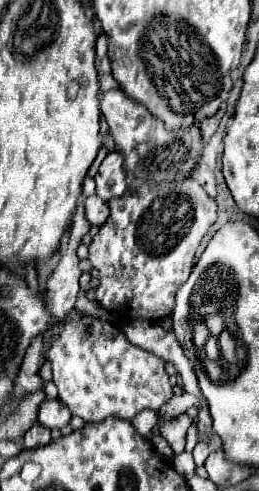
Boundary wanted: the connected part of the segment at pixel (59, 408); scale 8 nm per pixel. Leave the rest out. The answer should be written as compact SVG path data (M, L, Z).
M45 400L39 406L39 422L49 430L63 428L65 424L69 424L69 420L71 420L71 412L61 400Z

